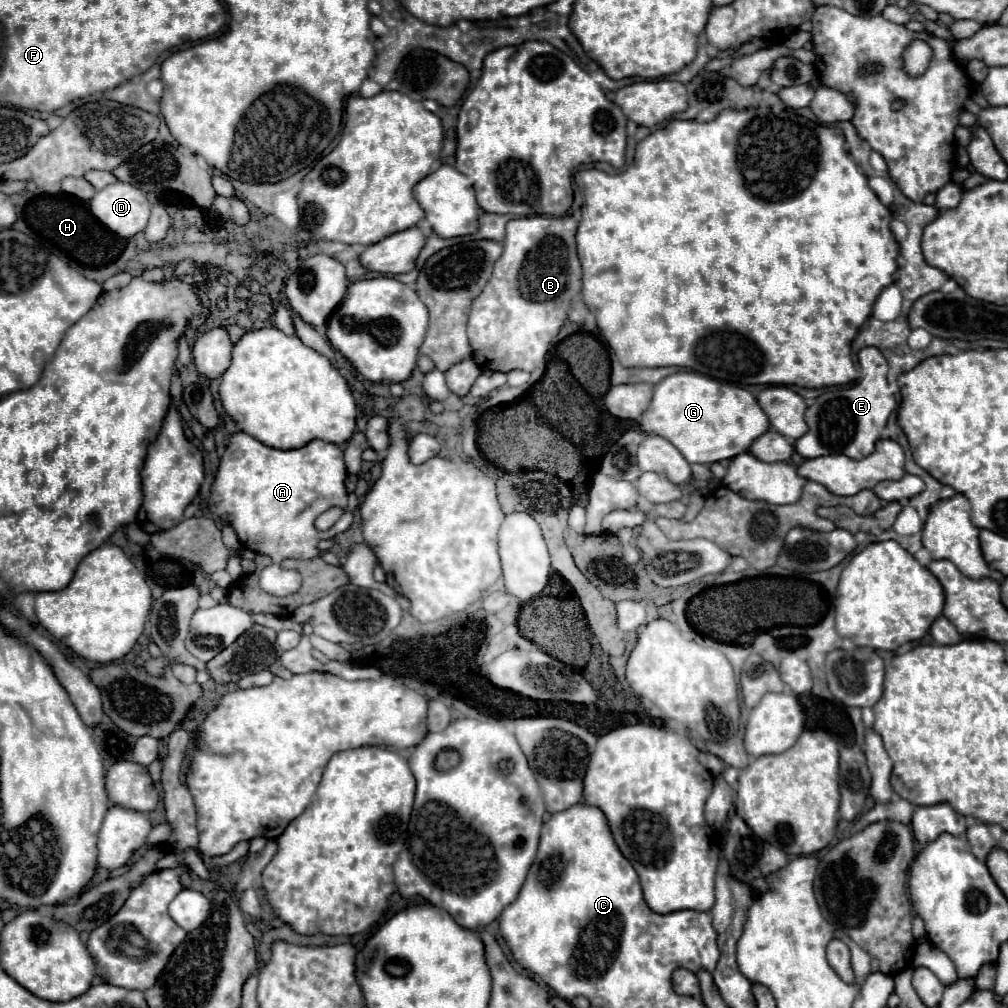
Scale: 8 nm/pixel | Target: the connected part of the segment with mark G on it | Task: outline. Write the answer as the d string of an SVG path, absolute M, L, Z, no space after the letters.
M680 367L676 369L680 371L674 371L674 375L668 375L666 379L654 385L654 395L652 395L650 407L642 413L640 427L646 435L660 435L670 443L674 443L674 447L678 447L678 451L684 455L688 463L712 465L716 461L732 459L734 455L748 451L750 443L768 429L768 419L764 411L758 407L756 397L744 387L722 383L690 369Z

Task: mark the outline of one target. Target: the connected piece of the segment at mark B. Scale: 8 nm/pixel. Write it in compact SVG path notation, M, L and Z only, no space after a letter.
M572 215L566 217L518 217L508 221L504 237L504 253L494 263L492 277L482 293L474 299L468 319L468 339L472 345L472 359L480 369L508 373L512 369L534 371L544 363L550 343L554 343L560 327L566 321L570 301L580 293L582 269L576 255L576 227L578 221Z

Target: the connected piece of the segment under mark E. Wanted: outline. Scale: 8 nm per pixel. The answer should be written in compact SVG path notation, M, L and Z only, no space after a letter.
M864 347L858 353L858 361L862 367L862 377L856 383L824 391L806 409L808 433L802 435L794 445L796 453L804 459L844 453L846 457L858 461L874 451L874 443L886 427L886 421L896 407L896 399L886 381L888 365L882 353L876 347Z

